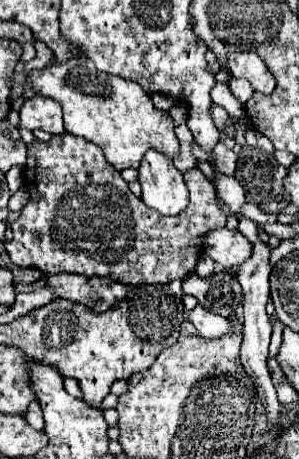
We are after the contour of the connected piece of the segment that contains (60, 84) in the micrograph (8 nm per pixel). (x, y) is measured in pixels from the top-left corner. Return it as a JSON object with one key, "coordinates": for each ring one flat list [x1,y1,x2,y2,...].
{"coordinates":[[87,57,53,63,41,71,33,71,29,75,29,83,39,95,51,97,61,105,65,131,95,143,107,157,107,163,117,171,129,167,139,169,139,163,149,149,155,149,169,159,179,155,179,141,173,131,175,125,171,115,155,109,151,97,141,91,137,83,97,71,93,61]]}

